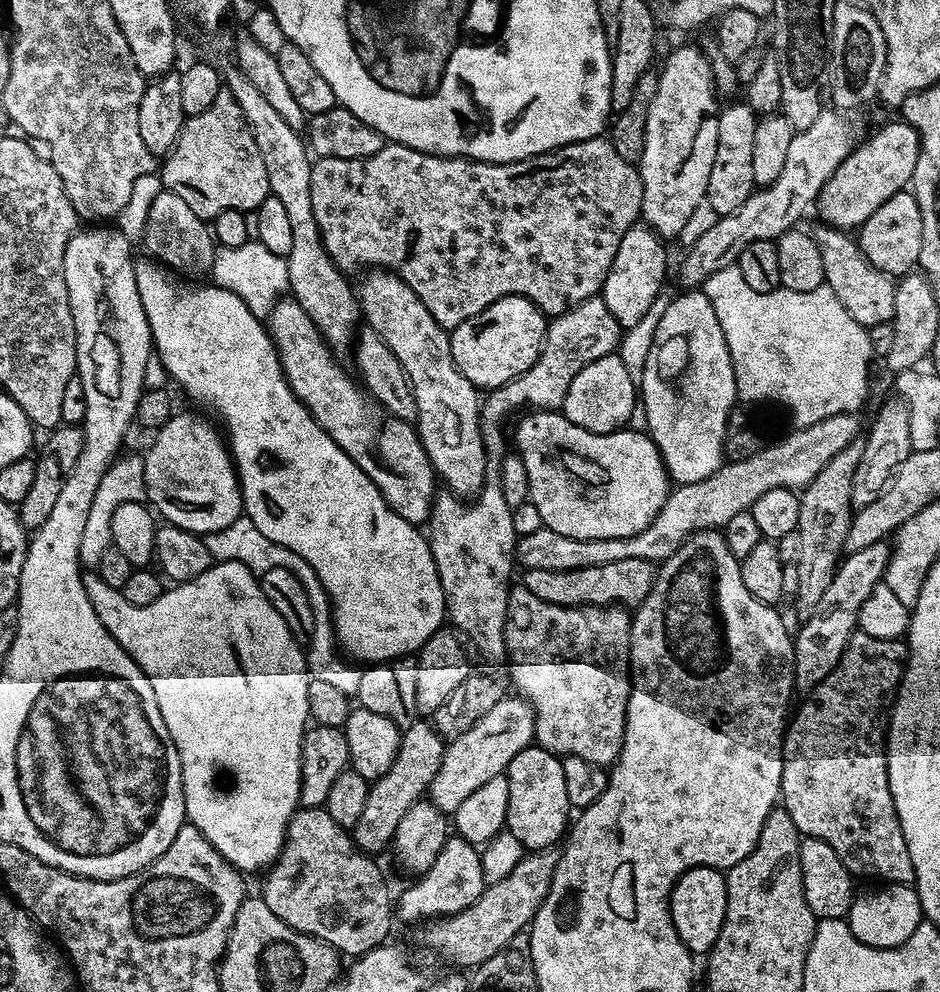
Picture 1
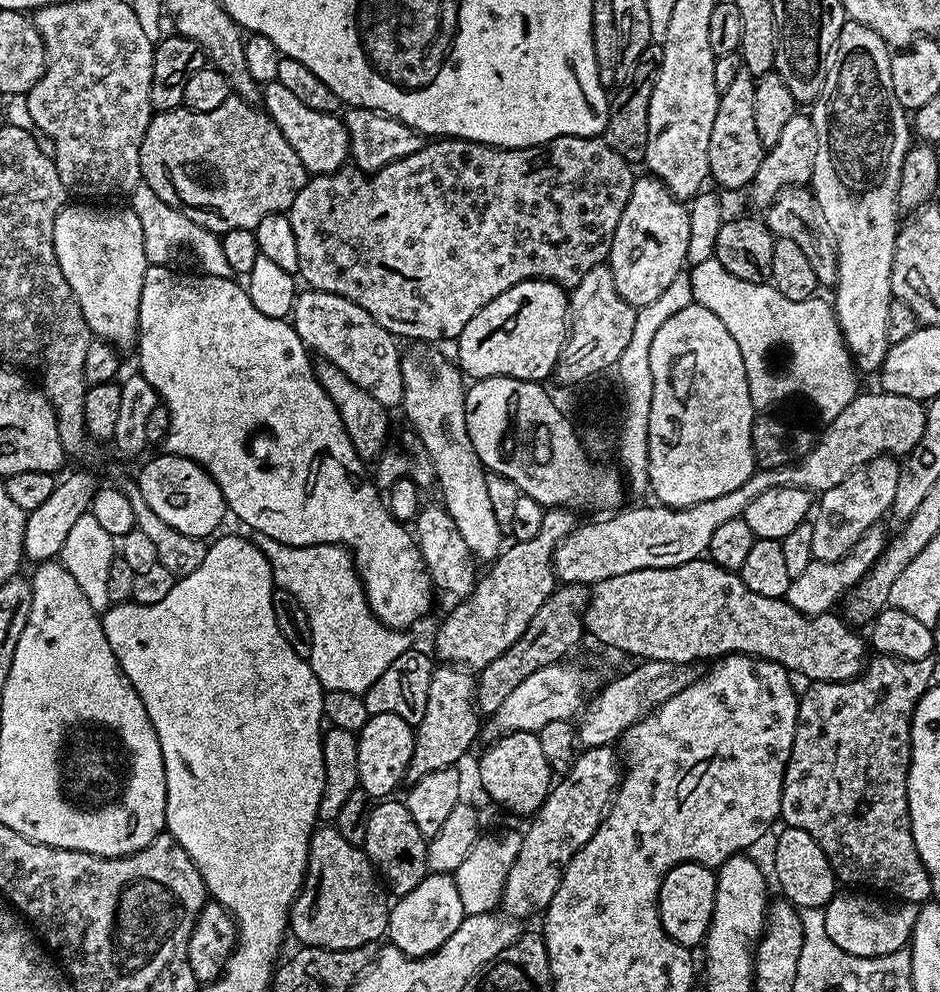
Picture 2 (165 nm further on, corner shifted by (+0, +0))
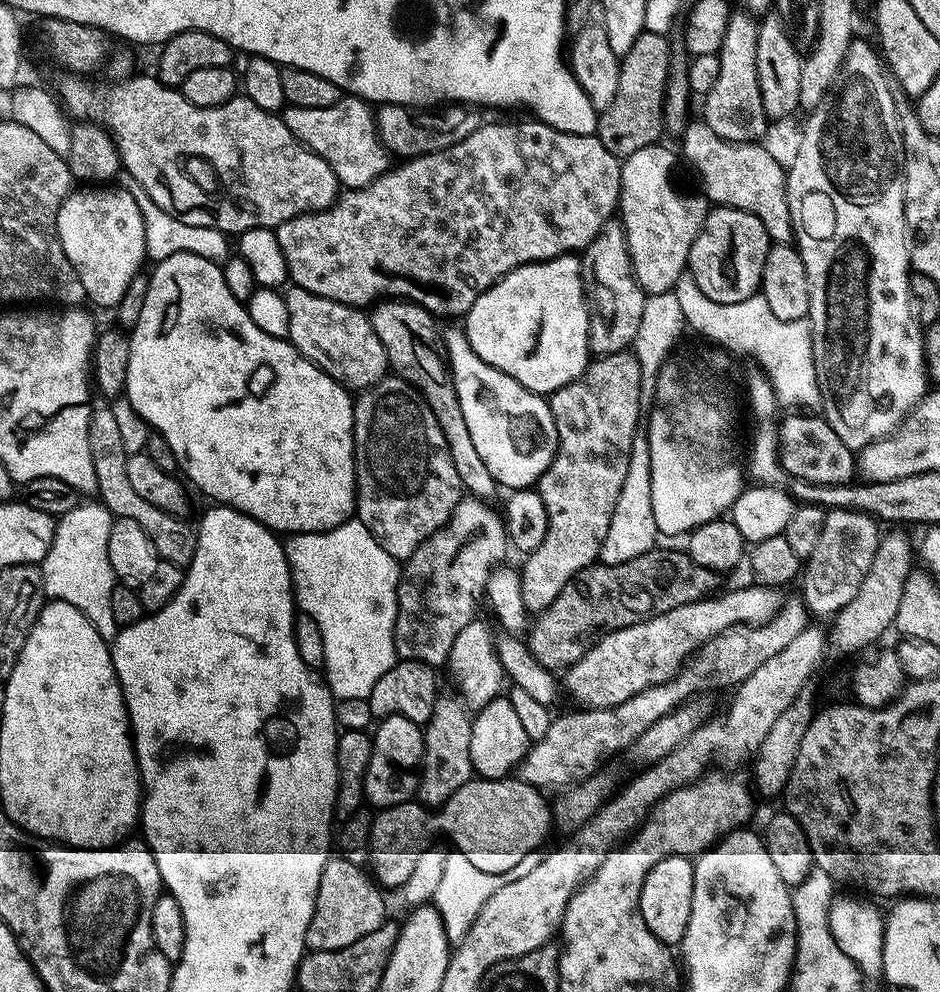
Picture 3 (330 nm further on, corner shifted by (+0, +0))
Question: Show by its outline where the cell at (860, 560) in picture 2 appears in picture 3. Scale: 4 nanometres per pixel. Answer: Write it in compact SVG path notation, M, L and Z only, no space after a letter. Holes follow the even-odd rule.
M785 599L774 618L765 624L735 624L722 634L714 634L693 656L688 657L676 677L664 684L648 687L641 694L628 698L618 706L598 709L581 709L553 717L552 724L540 740L535 741L518 769L520 779L541 790L563 790L580 783L601 767L600 759L622 749L629 749L638 737L659 718L685 704L693 696L711 693L711 688L738 686L762 662L774 658L778 650L790 646L802 630L810 626L810 613L803 599Z

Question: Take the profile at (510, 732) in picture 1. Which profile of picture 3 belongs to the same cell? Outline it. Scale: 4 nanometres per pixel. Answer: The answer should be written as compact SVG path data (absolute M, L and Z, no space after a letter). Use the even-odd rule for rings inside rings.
M751 587L736 588L733 592L721 591L719 594L709 596L707 600L690 602L686 606L666 610L666 614L658 614L646 622L614 630L609 636L603 636L578 663L563 673L563 691L569 692L580 703L577 705L585 709L610 708L626 702L636 694L641 694L648 687L658 686L674 679L688 657L693 656L710 638L714 638L714 634L722 634L722 630L735 624L765 624L767 620L774 618L774 614L778 614L786 599L785 593L778 588Z

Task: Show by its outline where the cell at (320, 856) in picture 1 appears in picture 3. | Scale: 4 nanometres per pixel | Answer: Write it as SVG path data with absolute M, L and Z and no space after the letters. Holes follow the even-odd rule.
M329 858L318 882L316 909L306 930L305 949L314 952L342 950L342 946L350 946L358 942L358 938L366 938L366 934L378 930L378 926L384 924L389 915L388 908L384 905L385 893L380 884L364 871L361 865L349 860Z

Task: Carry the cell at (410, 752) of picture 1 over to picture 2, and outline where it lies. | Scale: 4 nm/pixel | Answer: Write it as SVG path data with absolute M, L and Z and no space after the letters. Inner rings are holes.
M433 667L430 694L426 694L426 714L422 714L422 722L414 728L416 741L408 767L409 781L426 778L426 774L434 770L459 765L459 760L471 750L476 736L478 740L482 732L482 716L476 704L476 687L473 673L463 667Z

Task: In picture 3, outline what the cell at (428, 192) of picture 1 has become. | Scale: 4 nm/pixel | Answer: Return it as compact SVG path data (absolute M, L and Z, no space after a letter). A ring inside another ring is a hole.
M527 118L521 124L488 124L481 123L470 138L462 138L454 146L446 150L438 150L434 154L413 156L405 159L397 166L389 167L374 182L364 188L344 190L337 195L333 204L320 212L304 212L301 216L290 218L274 229L278 238L278 246L286 256L289 281L302 290L310 290L310 294L318 294L322 298L336 300L340 304L353 306L372 306L381 298L399 298L411 300L413 304L422 306L433 316L463 317L474 306L476 299L490 286L494 286L510 270L523 264L533 264L549 260L555 256L583 253L585 248L598 238L602 226L617 215L620 206L620 165L621 157L610 154L606 146L594 134L579 136L551 128L548 124L535 118Z

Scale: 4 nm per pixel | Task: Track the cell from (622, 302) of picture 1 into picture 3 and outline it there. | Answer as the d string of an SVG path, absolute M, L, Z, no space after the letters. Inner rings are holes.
M657 142L646 146L642 150L637 150L634 154L623 157L620 165L620 206L618 209L618 219L624 225L624 233L626 234L626 242L628 243L628 253L630 254L630 262L632 269L636 275L637 282L640 283L640 288L647 295L662 294L663 292L673 291L678 282L678 278L687 269L688 255L690 254L690 246L694 246L694 238L698 238L698 230L702 230L702 222L708 217L710 211L710 204L703 195L687 196L684 192L679 192L678 189L672 185L672 167L676 164L676 156L668 148L663 148L663 143Z

